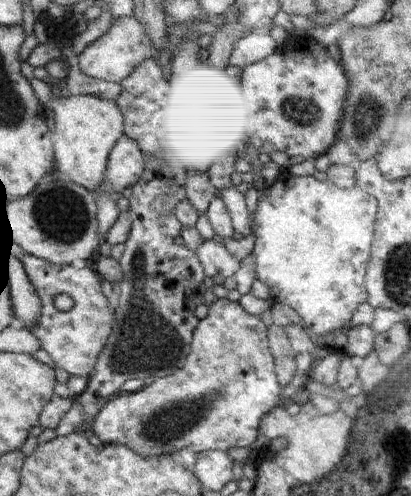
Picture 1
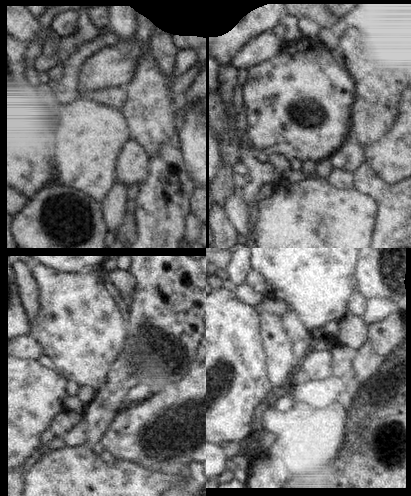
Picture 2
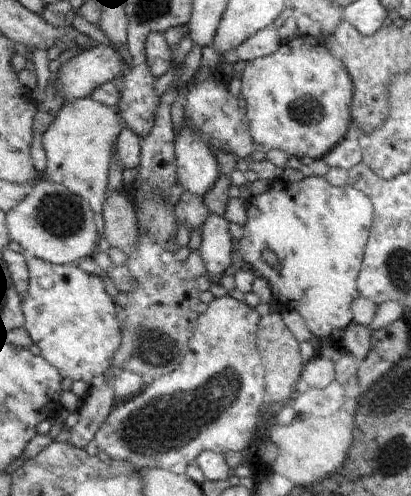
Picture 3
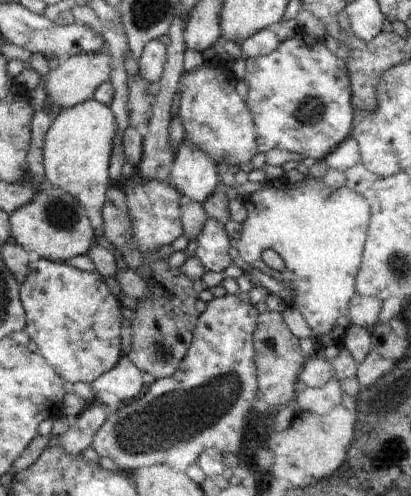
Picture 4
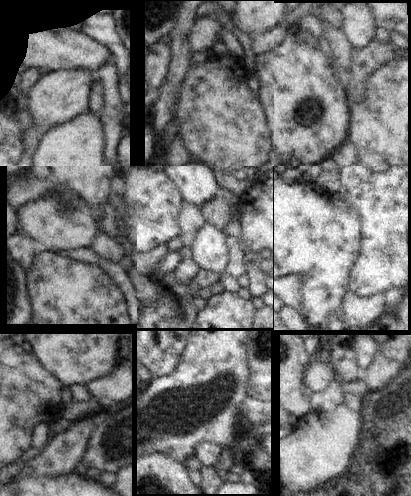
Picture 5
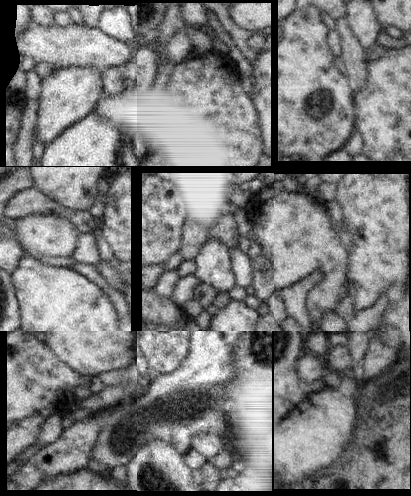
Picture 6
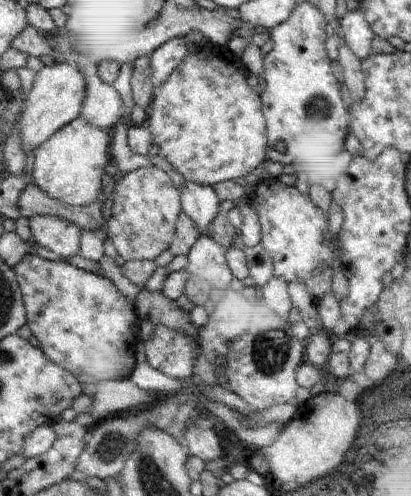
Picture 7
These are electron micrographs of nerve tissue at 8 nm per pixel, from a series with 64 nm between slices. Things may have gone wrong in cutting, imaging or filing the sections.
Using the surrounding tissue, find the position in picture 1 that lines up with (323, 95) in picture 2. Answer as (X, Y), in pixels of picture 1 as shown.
(320, 92)

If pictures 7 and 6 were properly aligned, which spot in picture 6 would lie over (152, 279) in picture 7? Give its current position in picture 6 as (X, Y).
(156, 286)

